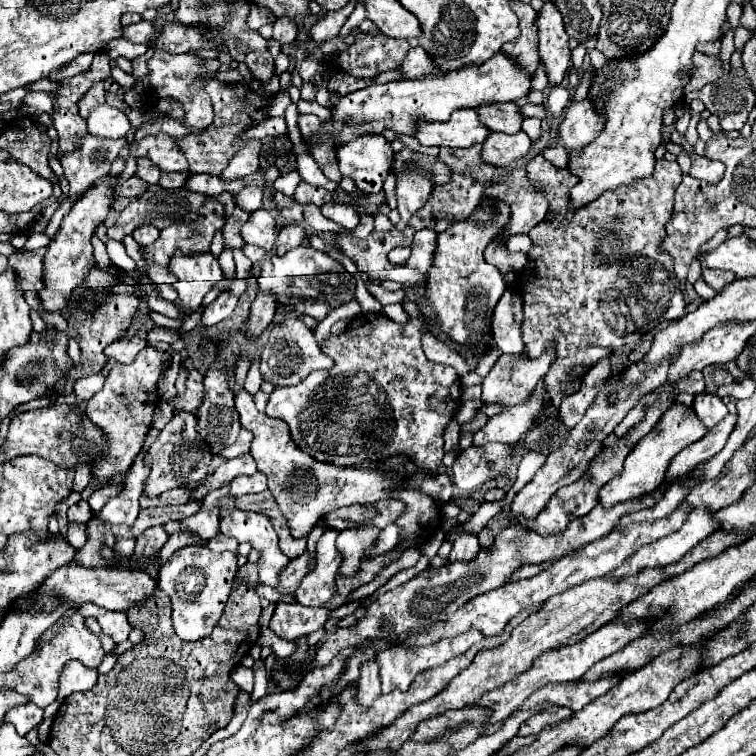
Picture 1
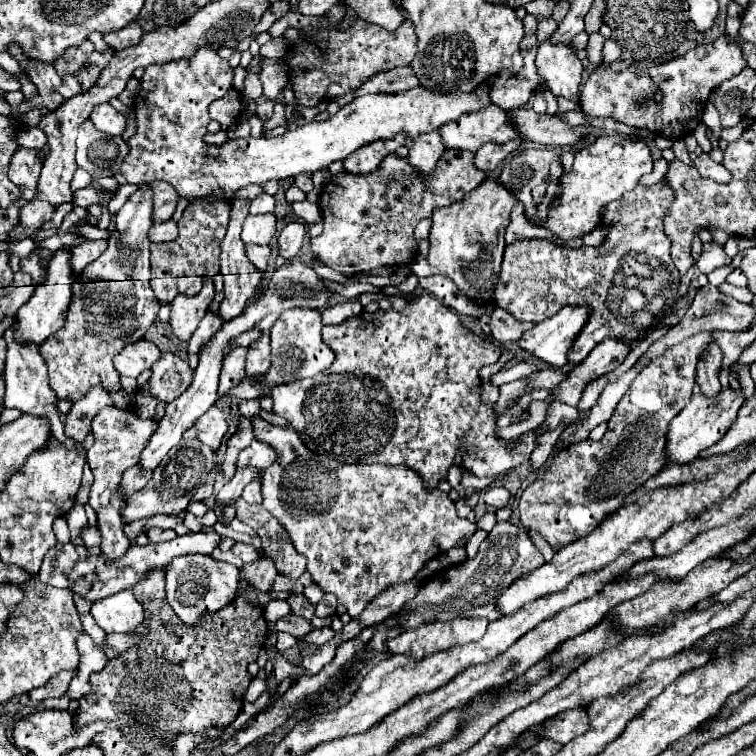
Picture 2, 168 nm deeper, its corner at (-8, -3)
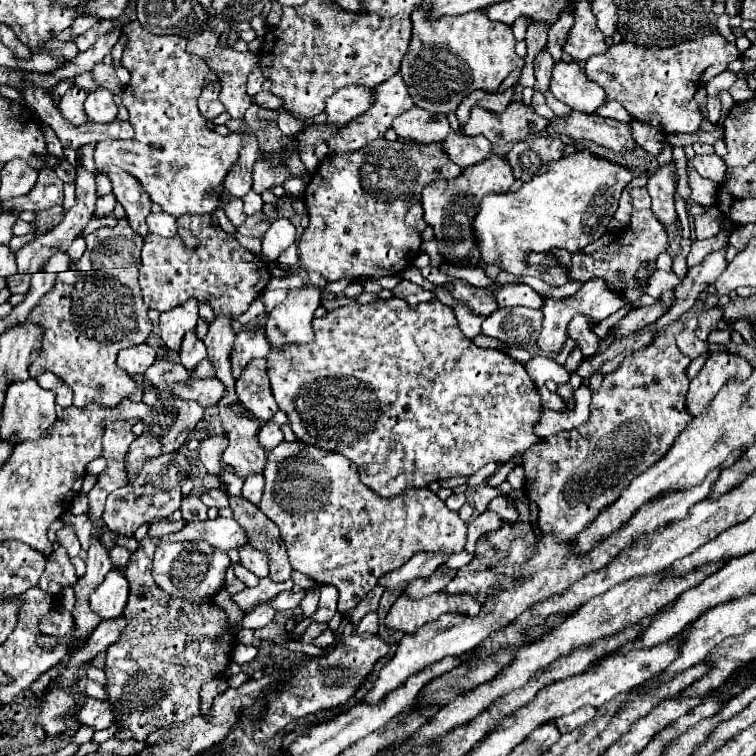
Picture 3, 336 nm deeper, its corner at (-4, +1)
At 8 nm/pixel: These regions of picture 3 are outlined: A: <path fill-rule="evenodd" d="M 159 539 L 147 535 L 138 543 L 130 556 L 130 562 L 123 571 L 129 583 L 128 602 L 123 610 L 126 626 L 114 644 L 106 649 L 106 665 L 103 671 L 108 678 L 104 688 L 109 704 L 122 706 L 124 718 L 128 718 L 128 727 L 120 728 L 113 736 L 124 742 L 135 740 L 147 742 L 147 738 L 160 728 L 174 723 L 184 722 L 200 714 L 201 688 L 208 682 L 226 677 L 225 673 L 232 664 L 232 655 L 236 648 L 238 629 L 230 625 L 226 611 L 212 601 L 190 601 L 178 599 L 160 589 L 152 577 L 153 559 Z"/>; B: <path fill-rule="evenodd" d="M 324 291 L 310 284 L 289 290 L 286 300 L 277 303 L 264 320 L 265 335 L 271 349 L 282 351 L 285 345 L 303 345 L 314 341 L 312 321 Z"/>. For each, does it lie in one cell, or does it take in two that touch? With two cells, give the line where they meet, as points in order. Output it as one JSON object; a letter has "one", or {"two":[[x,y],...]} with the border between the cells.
{"A":"one","B":"one"}

